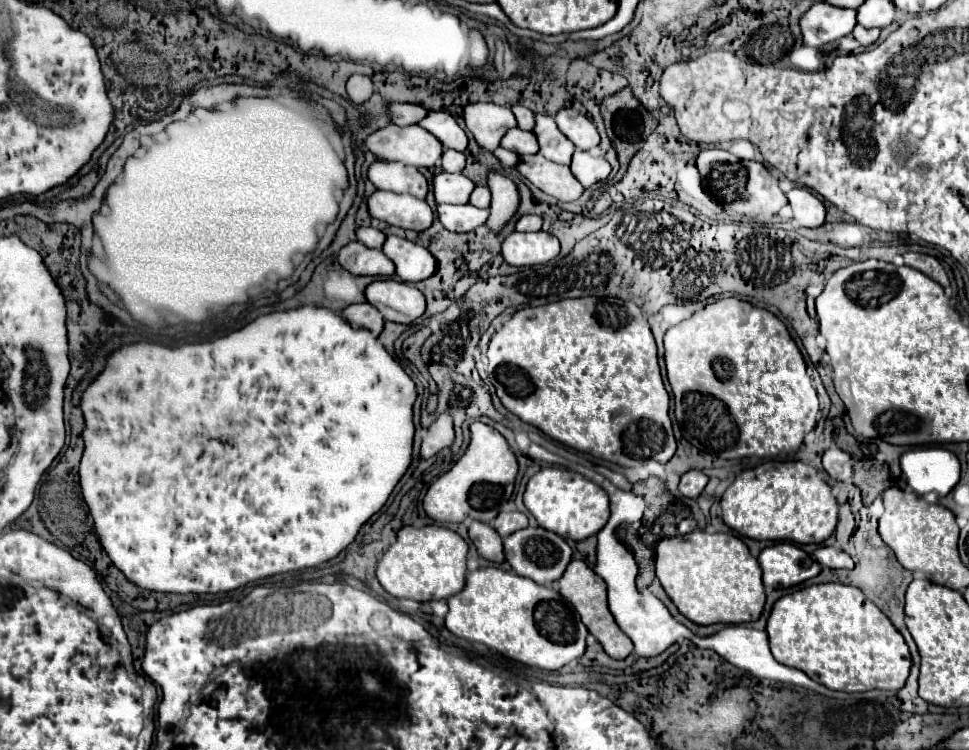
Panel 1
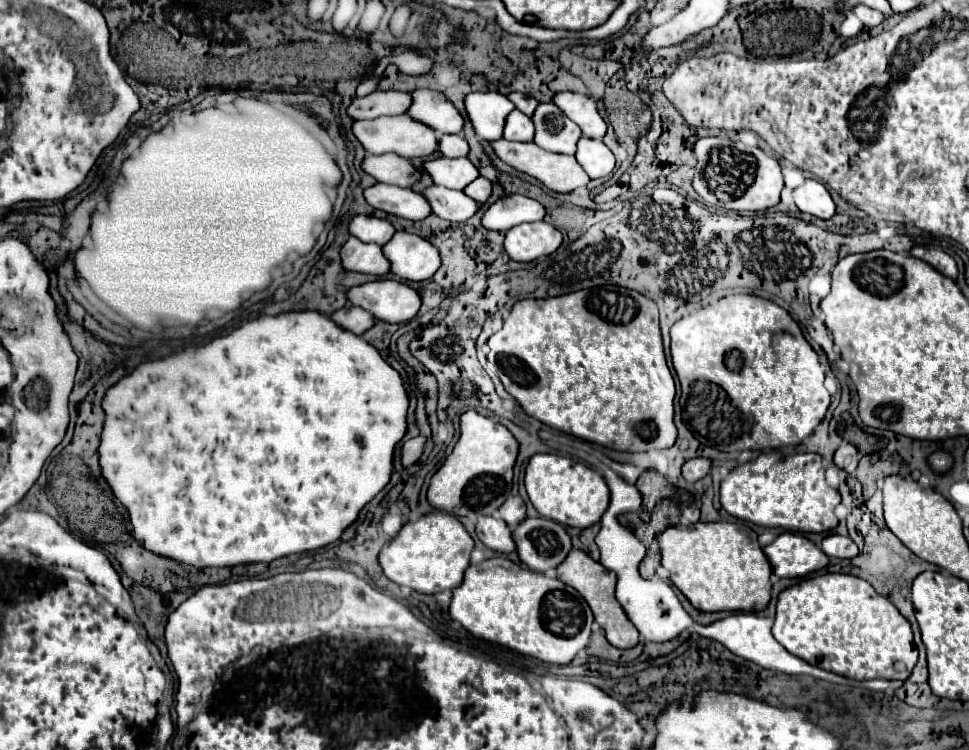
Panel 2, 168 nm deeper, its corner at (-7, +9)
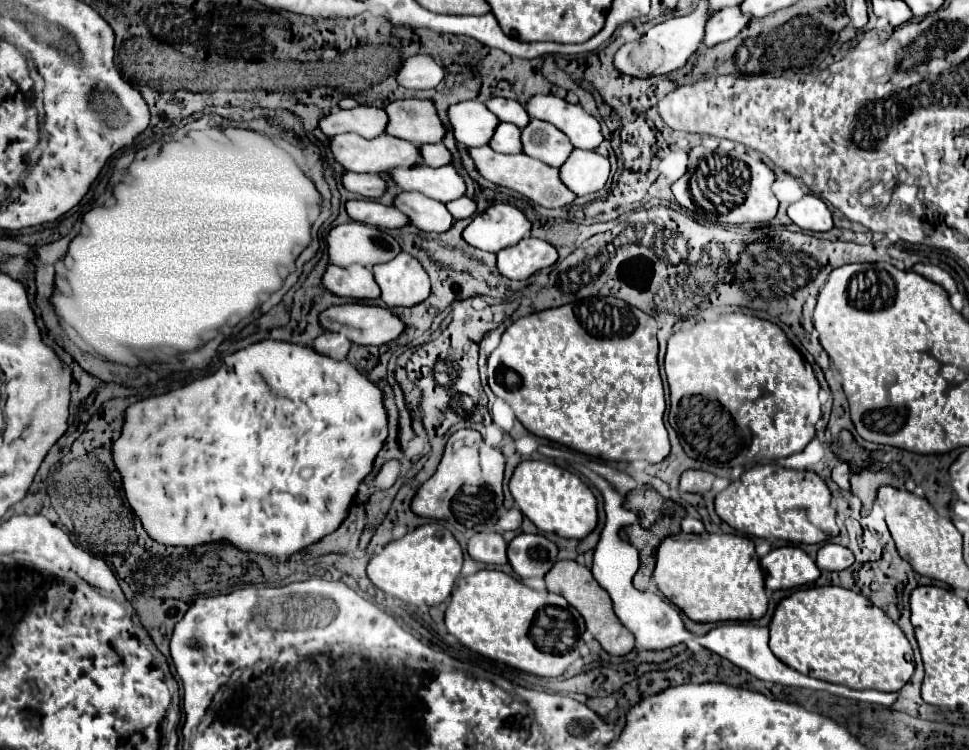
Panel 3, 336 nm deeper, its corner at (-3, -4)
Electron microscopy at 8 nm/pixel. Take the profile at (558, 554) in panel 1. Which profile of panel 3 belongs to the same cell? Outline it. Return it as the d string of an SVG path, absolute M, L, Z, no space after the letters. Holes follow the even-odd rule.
M517 535L507 547L507 557L521 579L543 577L557 561L557 547L543 535Z

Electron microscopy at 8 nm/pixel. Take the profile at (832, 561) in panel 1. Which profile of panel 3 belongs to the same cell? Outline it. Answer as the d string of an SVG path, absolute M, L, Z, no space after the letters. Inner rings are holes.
M827 543L819 549L817 553L817 567L823 569L823 571L843 571L847 567L853 565L853 553L843 547L843 545L833 545L833 543Z

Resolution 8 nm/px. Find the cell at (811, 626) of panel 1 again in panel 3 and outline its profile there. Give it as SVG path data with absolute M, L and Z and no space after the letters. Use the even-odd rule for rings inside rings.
M835 587L801 589L785 597L769 623L771 651L803 675L851 689L899 691L913 675L913 649L903 631L867 597Z

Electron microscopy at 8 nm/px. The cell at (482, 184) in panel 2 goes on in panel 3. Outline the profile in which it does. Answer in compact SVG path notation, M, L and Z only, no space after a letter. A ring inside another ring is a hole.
M459 197L447 203L447 211L451 211L453 219L467 219L475 215L475 201L469 197Z

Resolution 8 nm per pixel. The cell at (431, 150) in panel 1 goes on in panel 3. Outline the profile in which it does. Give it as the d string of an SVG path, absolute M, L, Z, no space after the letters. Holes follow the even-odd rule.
M357 133L335 135L331 137L331 153L335 161L345 167L345 171L353 171L353 173L383 173L389 171L391 167L413 167L419 159L419 149L413 143L391 137L387 133L373 139L365 139Z

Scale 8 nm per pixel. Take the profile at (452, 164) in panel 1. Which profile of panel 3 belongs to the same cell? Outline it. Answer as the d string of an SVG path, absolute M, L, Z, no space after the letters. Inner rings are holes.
M443 143L423 145L419 149L419 153L421 153L421 163L425 163L429 167L443 167L443 165L451 163L451 153L447 151L447 147Z

